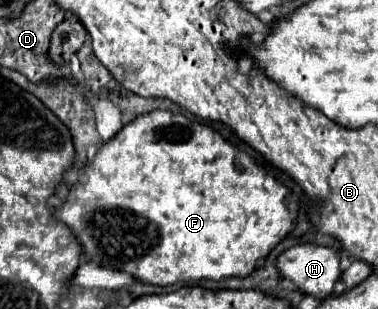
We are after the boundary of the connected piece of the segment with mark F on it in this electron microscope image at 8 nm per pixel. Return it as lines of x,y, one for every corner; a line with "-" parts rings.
150,111
150,113
144,113
136,119
132,119
130,123
126,123
118,135
114,135
110,141
102,143
100,153
96,153
96,157
92,157
92,161
88,161
88,165
84,167
84,175
86,175
86,183
76,181
76,185
72,185
68,189
64,203
54,209
54,217
72,229
74,237
82,245
82,255
86,261
94,261
108,269
124,271
124,273
132,275
136,281
150,283
150,285
172,285
176,281
188,281
188,279
220,281
220,279
234,277
234,275
246,277
254,271
256,261
260,257
266,257
268,251
294,229
294,221
296,221
296,213
298,213
298,201
292,199
292,193
288,191
288,187
278,183
268,169
260,167
248,153
236,149
220,133
212,131
198,119
192,121
184,115
174,115
172,111

